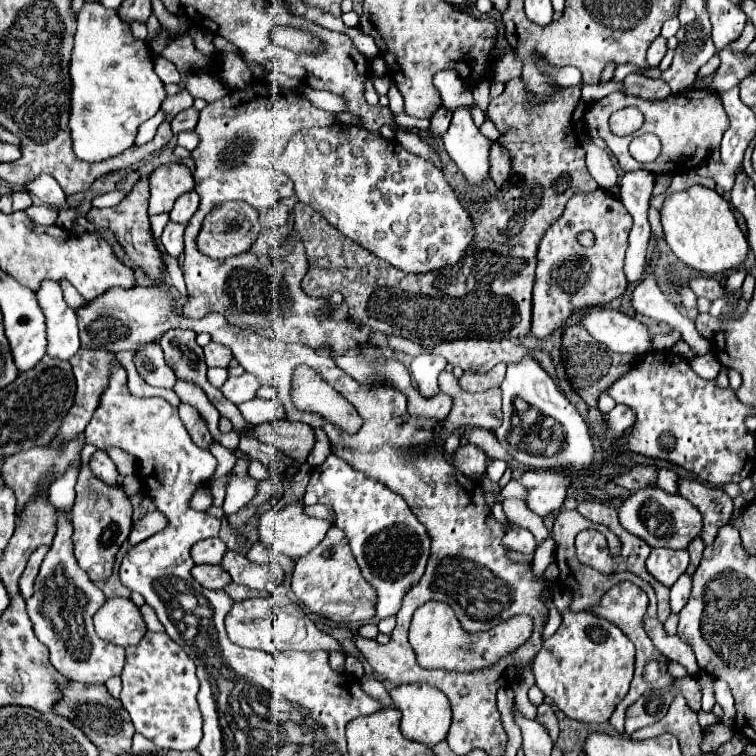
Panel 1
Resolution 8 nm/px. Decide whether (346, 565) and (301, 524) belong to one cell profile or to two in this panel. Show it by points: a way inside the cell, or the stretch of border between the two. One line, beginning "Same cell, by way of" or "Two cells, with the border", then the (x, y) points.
Two cells, with the border (295, 563), (306, 556), (306, 554), (309, 554), (324, 540), (331, 525)

